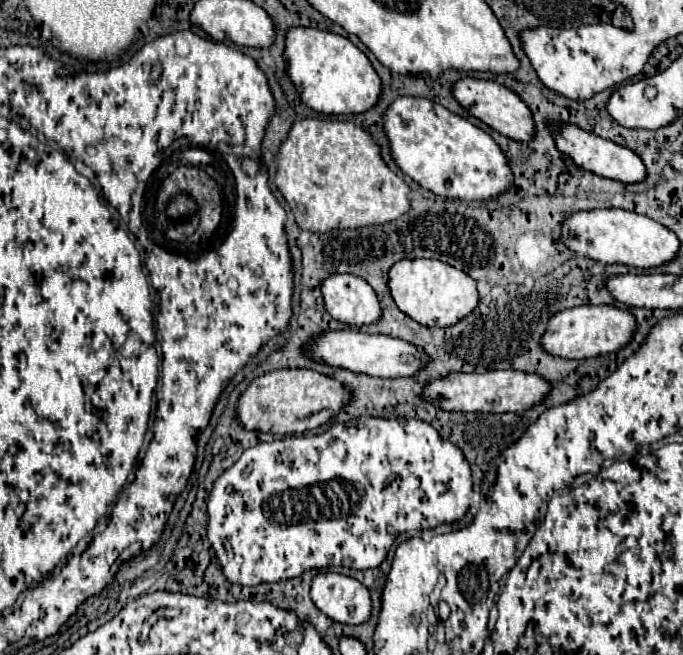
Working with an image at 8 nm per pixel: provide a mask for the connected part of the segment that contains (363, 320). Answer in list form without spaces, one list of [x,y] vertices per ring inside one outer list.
[[[334,274],[322,280],[326,312],[344,324],[362,326],[380,318],[380,302],[370,284],[354,274]]]

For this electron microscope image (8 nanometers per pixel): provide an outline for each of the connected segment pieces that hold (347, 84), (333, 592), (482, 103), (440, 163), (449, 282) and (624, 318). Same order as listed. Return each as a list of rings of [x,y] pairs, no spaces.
[[[290,28],[284,38],[286,74],[300,100],[322,114],[358,114],[372,108],[380,94],[380,78],[370,60],[348,38],[316,30]]]
[[[318,574],[312,580],[310,596],[316,608],[334,622],[362,624],[370,618],[370,592],[350,576]]]
[[[466,76],[466,78],[460,78],[458,82],[452,84],[452,94],[462,108],[466,108],[474,118],[488,124],[496,132],[500,132],[512,140],[522,140],[522,142],[526,142],[534,136],[534,124],[532,124],[532,114],[530,114],[528,106],[520,100],[518,94],[510,92],[502,84],[492,82],[492,80],[476,80],[476,78]]]
[[[398,96],[382,114],[392,160],[422,188],[460,200],[490,200],[512,184],[512,174],[498,144],[480,128],[426,98]]]
[[[400,260],[388,272],[388,288],[400,312],[424,326],[452,326],[468,316],[478,304],[476,282],[462,270],[448,266],[440,260]]]
[[[578,306],[550,316],[542,334],[542,350],[562,358],[592,358],[624,348],[636,330],[636,320],[626,310],[612,306]]]

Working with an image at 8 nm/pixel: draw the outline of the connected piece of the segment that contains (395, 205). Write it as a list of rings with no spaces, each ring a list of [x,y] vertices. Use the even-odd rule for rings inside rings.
[[[296,120],[288,130],[282,146],[276,154],[276,188],[288,202],[300,230],[330,232],[334,228],[360,228],[370,224],[384,224],[400,218],[408,208],[408,184],[398,178],[380,158],[380,150],[372,136],[344,120]]]

